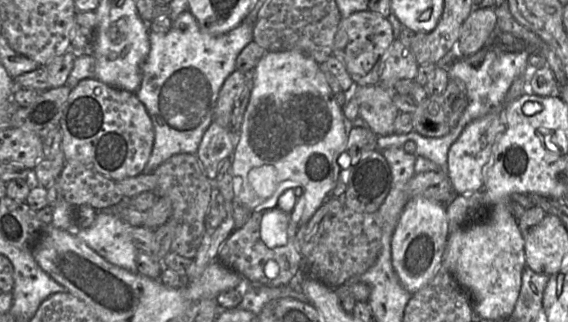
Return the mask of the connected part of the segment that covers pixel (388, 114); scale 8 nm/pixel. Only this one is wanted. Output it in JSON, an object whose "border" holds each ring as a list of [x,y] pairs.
{"border":[[[355,85],[350,93],[359,104],[359,116],[378,136],[394,134],[394,121],[400,111],[392,100],[393,89],[380,85]]]}

